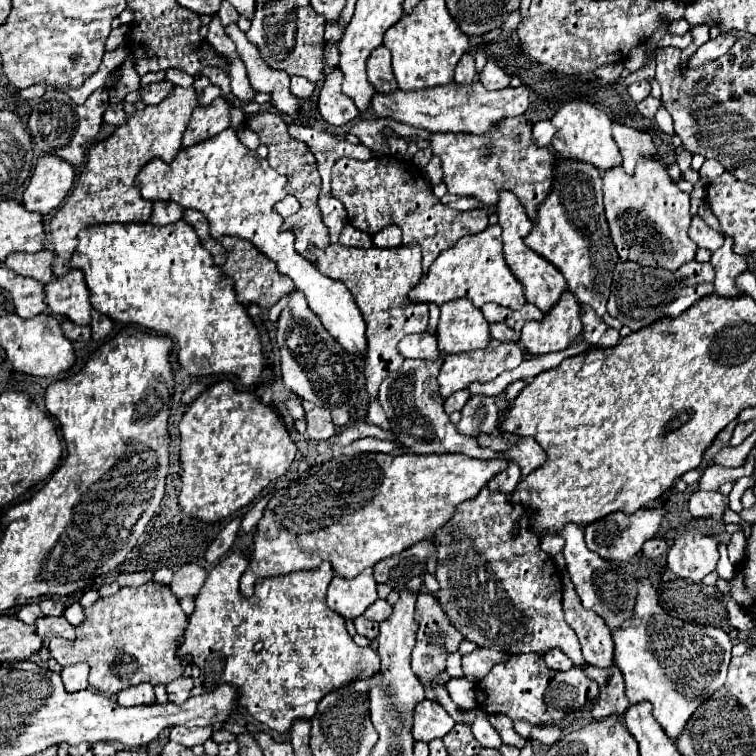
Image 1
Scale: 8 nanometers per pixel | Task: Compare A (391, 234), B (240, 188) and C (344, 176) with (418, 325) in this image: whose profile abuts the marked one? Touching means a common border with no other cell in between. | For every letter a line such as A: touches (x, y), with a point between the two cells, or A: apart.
A: touches (387, 247)
B: touches (353, 298)
C: touches (421, 255)

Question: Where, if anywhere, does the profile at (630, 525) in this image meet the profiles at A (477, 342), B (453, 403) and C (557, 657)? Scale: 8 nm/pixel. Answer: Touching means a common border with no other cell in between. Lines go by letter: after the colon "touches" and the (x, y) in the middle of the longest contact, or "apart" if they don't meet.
A: apart
B: apart
C: apart

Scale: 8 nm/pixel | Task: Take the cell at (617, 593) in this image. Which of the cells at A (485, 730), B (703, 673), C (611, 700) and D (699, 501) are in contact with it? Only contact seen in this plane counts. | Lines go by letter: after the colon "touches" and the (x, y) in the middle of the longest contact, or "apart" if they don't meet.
A: apart
B: touches (634, 607)
C: apart
D: apart

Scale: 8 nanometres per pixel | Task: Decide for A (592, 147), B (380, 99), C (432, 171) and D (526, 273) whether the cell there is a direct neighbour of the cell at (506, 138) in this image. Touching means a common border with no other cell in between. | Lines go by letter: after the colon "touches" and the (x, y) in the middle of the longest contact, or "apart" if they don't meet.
A: touches (554, 150)
B: touches (479, 134)
C: touches (441, 164)
D: touches (517, 200)

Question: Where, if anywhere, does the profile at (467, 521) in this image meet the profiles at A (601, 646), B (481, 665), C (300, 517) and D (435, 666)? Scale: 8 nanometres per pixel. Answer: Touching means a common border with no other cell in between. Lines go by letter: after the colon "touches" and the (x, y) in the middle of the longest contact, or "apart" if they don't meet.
A: touches (567, 621)
B: touches (493, 649)
C: touches (455, 509)
D: touches (449, 617)

